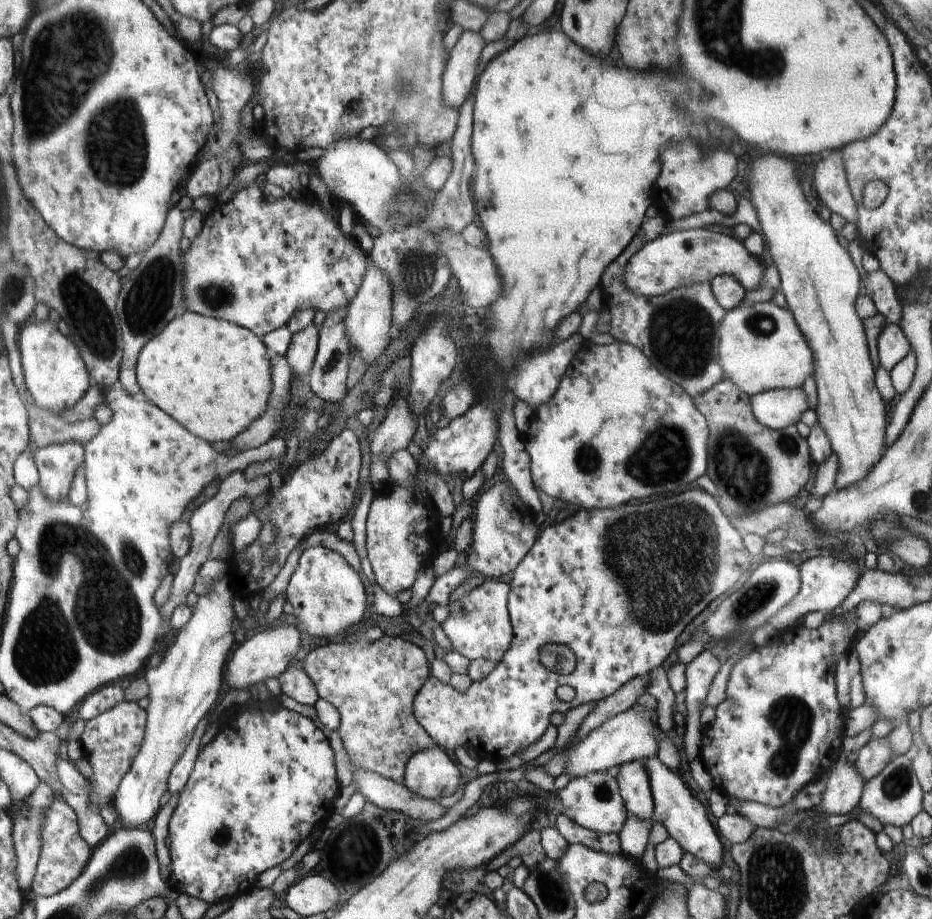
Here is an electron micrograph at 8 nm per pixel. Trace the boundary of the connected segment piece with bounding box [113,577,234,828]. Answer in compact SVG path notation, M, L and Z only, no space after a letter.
M225 577L212 579L207 589L197 595L191 617L179 629L159 666L147 667L144 679L149 684L148 738L143 738L144 754L131 766L128 778L120 782L120 794L113 798L113 808L124 828L147 824L161 809L160 798L170 788L171 770L187 750L200 722L205 722L222 688L222 668L234 644L232 636L232 590Z

